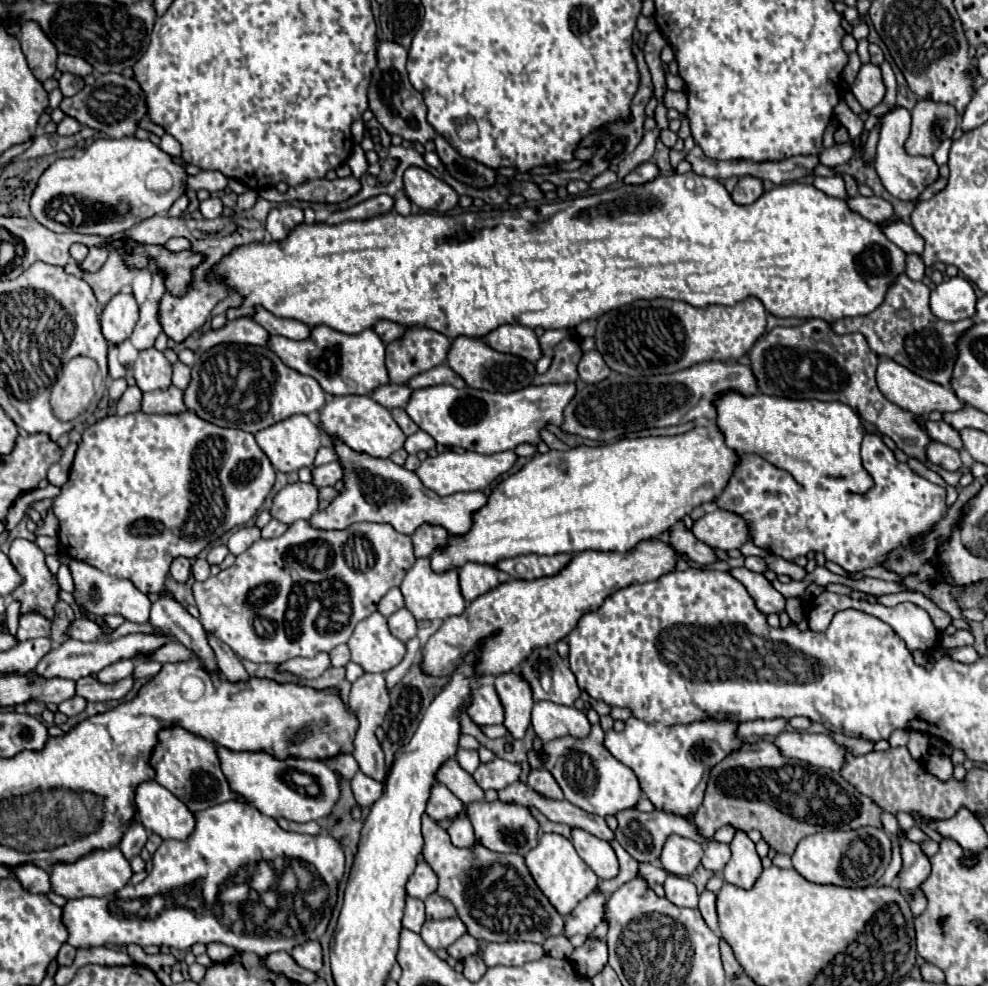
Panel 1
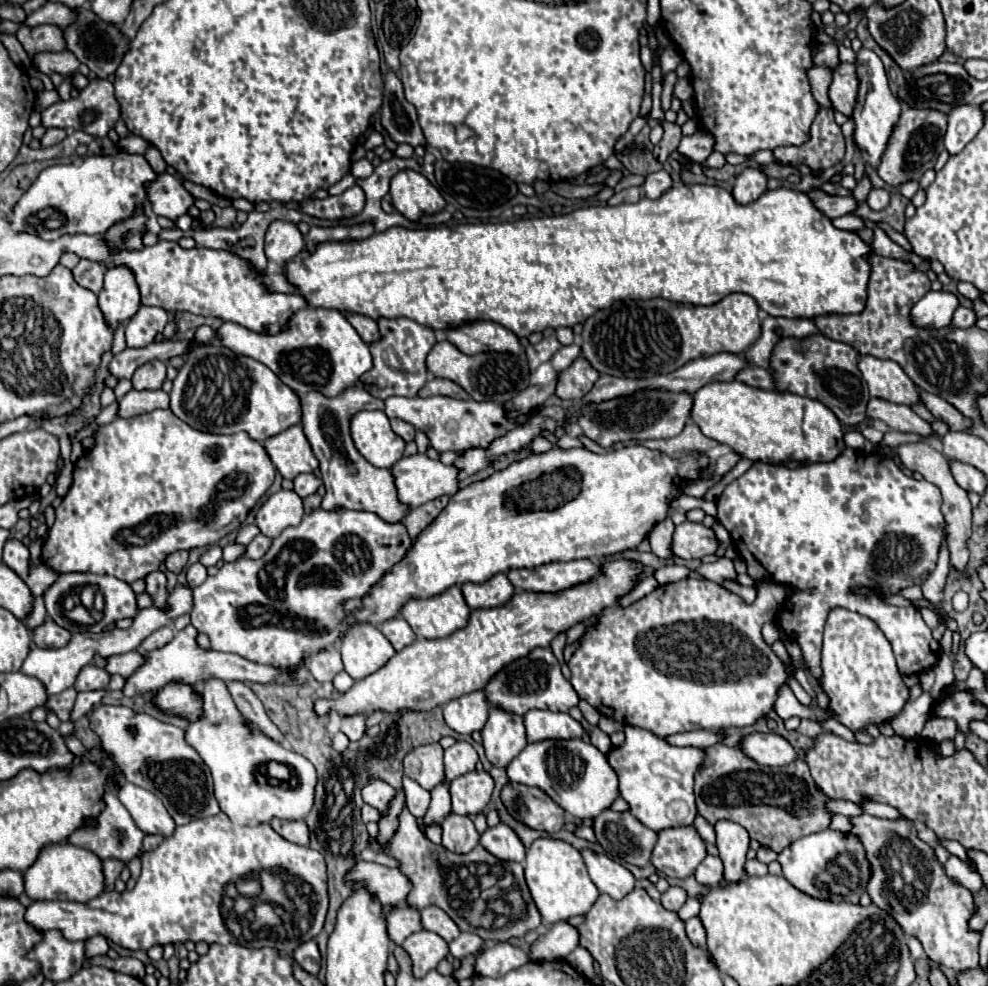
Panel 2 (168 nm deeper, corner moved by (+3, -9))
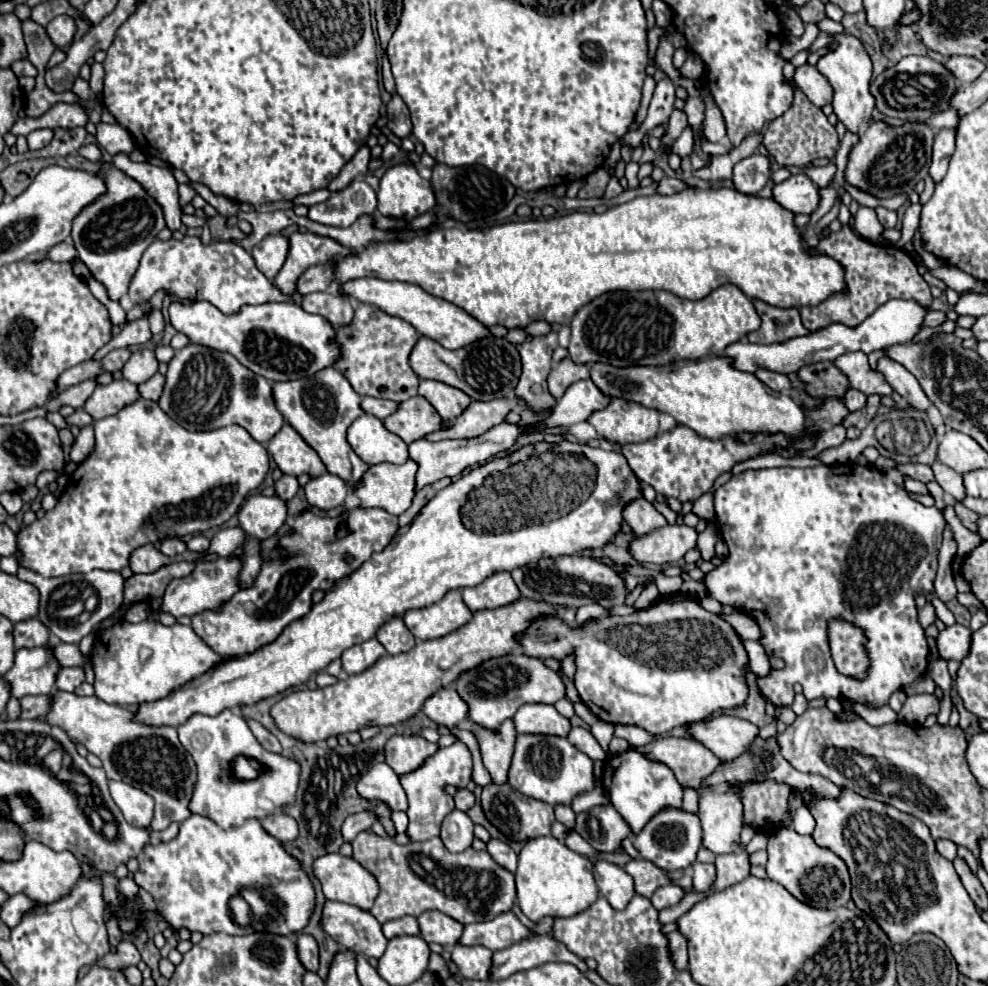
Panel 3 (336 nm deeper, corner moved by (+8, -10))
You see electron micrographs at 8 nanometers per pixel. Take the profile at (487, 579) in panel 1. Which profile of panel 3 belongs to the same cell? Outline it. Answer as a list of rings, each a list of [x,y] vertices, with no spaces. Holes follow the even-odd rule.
[[[494,573],[476,587],[462,589],[464,603],[470,611],[496,609],[520,599],[520,591],[510,573]]]

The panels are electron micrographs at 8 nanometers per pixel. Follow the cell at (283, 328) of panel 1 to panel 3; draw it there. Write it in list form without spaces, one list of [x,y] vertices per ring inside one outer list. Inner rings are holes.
[[[184,237],[184,239],[168,239],[168,241],[160,241],[154,239],[154,243],[144,251],[142,259],[140,259],[140,267],[136,271],[136,275],[132,277],[130,289],[128,289],[128,297],[134,305],[142,305],[148,303],[150,297],[156,291],[164,291],[166,295],[174,295],[176,299],[180,299],[182,303],[192,303],[192,301],[208,301],[214,307],[218,307],[222,313],[226,315],[234,315],[236,311],[240,311],[240,307],[244,305],[264,305],[264,303],[290,303],[294,301],[290,295],[282,293],[274,281],[270,281],[254,263],[252,255],[246,253],[242,247],[238,247],[236,243],[230,241],[214,241],[214,243],[200,243],[198,237]]]

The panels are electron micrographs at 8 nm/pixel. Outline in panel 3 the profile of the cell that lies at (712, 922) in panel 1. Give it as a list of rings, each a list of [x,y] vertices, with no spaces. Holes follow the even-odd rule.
[[[672,931],[668,933],[668,943],[670,943],[670,951],[672,951],[672,959],[676,969],[686,969],[688,967],[688,939],[680,933],[680,931]]]

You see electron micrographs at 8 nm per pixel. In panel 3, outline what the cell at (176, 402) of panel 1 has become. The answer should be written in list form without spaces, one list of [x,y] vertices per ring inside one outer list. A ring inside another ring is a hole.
[[[122,379],[122,381],[112,381],[110,385],[98,385],[92,397],[86,401],[84,409],[94,419],[104,419],[108,415],[116,415],[126,405],[136,403],[136,399],[140,399],[138,387]]]

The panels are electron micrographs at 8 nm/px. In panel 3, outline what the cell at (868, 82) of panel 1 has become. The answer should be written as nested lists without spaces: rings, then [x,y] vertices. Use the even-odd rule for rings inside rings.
[[[814,65],[798,67],[794,73],[794,83],[816,107],[832,103],[832,85],[828,83],[828,79],[824,79],[824,75],[820,75],[820,71],[816,71]]]

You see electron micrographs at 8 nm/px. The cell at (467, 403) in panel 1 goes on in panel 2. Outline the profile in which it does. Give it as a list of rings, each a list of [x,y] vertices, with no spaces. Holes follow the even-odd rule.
[[[391,396],[391,398],[385,398],[383,402],[385,402],[383,412],[389,418],[401,418],[405,422],[411,422],[417,430],[423,430],[437,452],[447,452],[447,450],[461,452],[461,450],[467,450],[469,446],[487,446],[489,442],[493,442],[493,438],[499,438],[513,426],[527,420],[527,416],[517,420],[507,420],[503,406],[493,402],[477,402],[471,398],[457,400],[449,396],[431,396],[431,398]]]

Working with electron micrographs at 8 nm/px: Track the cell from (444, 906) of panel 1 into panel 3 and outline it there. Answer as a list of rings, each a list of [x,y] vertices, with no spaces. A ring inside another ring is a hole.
[[[424,911],[418,917],[418,923],[420,923],[420,933],[428,943],[440,943],[444,947],[456,945],[464,929],[458,921],[440,911]]]

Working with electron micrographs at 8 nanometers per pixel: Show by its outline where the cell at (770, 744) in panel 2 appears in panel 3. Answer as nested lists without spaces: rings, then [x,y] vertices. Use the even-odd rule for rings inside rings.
[[[718,715],[702,723],[692,723],[690,735],[722,761],[732,761],[748,753],[752,739],[758,737],[758,727],[732,715]]]

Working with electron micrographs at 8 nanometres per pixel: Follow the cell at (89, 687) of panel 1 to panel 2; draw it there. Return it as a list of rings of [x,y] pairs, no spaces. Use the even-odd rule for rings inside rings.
[[[67,688],[67,690],[63,690],[57,696],[49,696],[47,702],[45,702],[45,708],[55,712],[61,722],[67,722],[69,716],[71,716],[71,710],[73,710],[75,696],[77,696],[77,692],[73,688]]]

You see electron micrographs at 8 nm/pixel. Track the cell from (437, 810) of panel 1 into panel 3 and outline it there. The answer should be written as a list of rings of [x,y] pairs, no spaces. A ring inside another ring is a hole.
[[[378,763],[366,775],[362,775],[362,779],[358,781],[358,793],[364,799],[384,801],[394,811],[408,809],[408,799],[404,795],[404,789],[400,787],[400,777],[386,763]]]

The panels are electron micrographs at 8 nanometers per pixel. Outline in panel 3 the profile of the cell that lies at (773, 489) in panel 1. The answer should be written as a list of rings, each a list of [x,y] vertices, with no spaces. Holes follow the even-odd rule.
[[[908,463],[908,465],[898,465],[894,469],[888,471],[878,471],[872,467],[862,467],[862,465],[816,465],[816,467],[776,467],[776,469],[758,469],[758,471],[744,471],[740,475],[732,475],[728,483],[724,483],[722,487],[718,487],[716,495],[714,495],[714,507],[716,507],[716,521],[720,527],[720,535],[726,541],[730,553],[726,557],[726,561],[718,567],[718,571],[710,571],[706,575],[706,587],[710,589],[710,595],[714,599],[718,599],[720,603],[730,603],[740,607],[744,613],[752,615],[754,621],[760,625],[760,629],[764,631],[764,637],[760,639],[760,643],[766,647],[766,651],[774,651],[778,657],[782,657],[786,661],[786,667],[782,671],[770,671],[770,675],[766,679],[758,679],[760,689],[764,691],[764,695],[774,703],[774,705],[792,705],[792,687],[794,683],[800,683],[804,689],[804,697],[808,701],[820,699],[820,697],[850,697],[858,703],[866,703],[868,707],[882,707],[888,703],[890,695],[894,691],[898,691],[900,687],[912,683],[914,679],[922,677],[928,669],[928,657],[930,657],[930,649],[928,649],[928,641],[924,635],[924,629],[918,621],[918,611],[914,605],[914,597],[916,595],[928,595],[932,591],[932,579],[936,577],[936,557],[938,557],[938,549],[942,543],[942,531],[946,527],[946,521],[942,517],[942,513],[936,507],[924,507],[922,503],[918,503],[916,499],[912,499],[904,487],[904,477],[916,477],[922,483],[930,483],[934,481],[934,473],[928,465],[920,465],[920,463]],[[834,617],[842,617],[858,627],[862,627],[866,631],[868,637],[868,645],[866,651],[872,659],[872,667],[868,671],[868,677],[864,681],[856,681],[856,679],[846,679],[844,675],[840,675],[832,663],[830,657],[830,649],[828,649],[828,637],[826,637],[826,623],[828,619]]]

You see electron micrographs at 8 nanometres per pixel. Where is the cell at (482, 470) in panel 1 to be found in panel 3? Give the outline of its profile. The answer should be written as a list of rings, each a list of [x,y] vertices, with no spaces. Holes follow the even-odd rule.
[[[408,459],[402,465],[392,465],[392,463],[372,465],[364,473],[364,479],[354,489],[354,493],[362,501],[362,507],[380,507],[392,515],[402,515],[410,507],[410,503],[416,495],[416,461]]]

